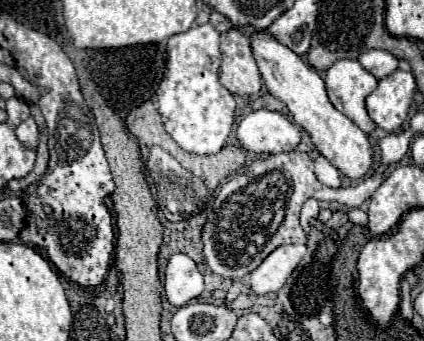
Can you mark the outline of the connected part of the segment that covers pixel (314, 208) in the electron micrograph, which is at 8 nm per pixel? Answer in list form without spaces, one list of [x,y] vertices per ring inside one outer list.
[[[309,198],[302,206],[300,213],[300,224],[302,225],[305,233],[307,234],[307,238],[310,234],[310,220],[312,218],[316,218],[319,214],[319,211],[320,208],[318,205],[318,201],[312,198]]]

